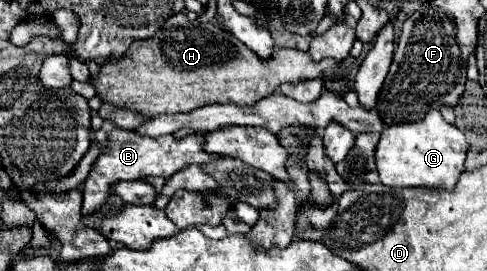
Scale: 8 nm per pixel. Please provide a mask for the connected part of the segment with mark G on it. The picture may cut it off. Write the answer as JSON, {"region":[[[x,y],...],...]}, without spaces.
{"region":[[[429,110],[429,114],[411,124],[389,126],[381,132],[381,140],[377,144],[377,172],[381,184],[391,188],[411,188],[411,186],[427,186],[427,188],[453,188],[459,176],[465,170],[467,158],[467,140],[463,132],[445,122],[439,110]]]}

